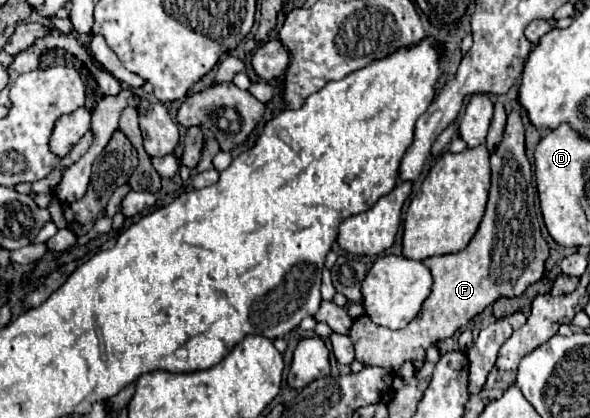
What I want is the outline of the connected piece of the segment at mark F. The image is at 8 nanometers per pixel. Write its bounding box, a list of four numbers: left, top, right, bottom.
[348,112,550,372]

